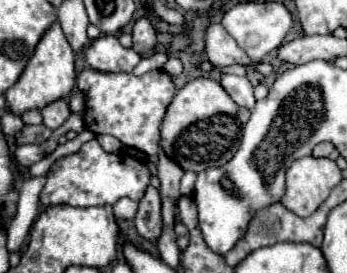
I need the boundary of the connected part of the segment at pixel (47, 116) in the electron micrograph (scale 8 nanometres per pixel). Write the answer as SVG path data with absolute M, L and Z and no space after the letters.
M56 100L52 104L48 104L46 108L42 108L42 116L44 116L44 124L50 128L50 130L56 130L60 128L66 118L70 116L70 108L64 100Z

